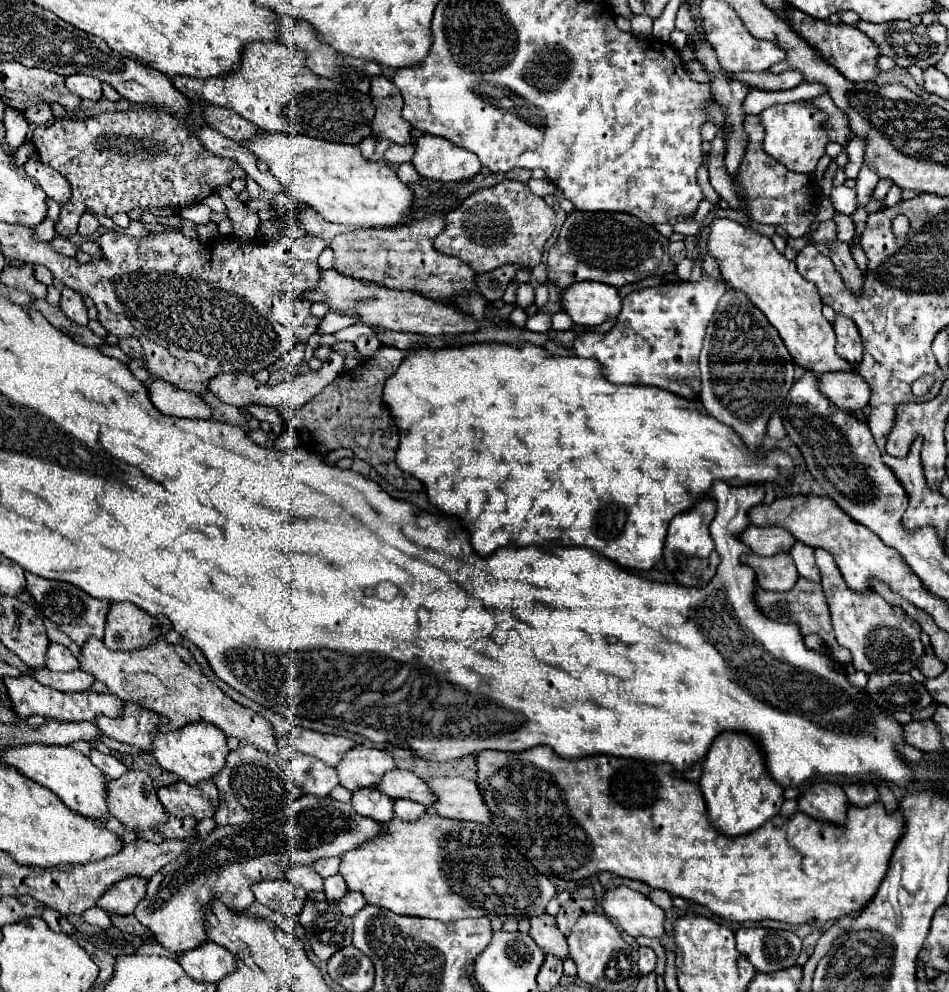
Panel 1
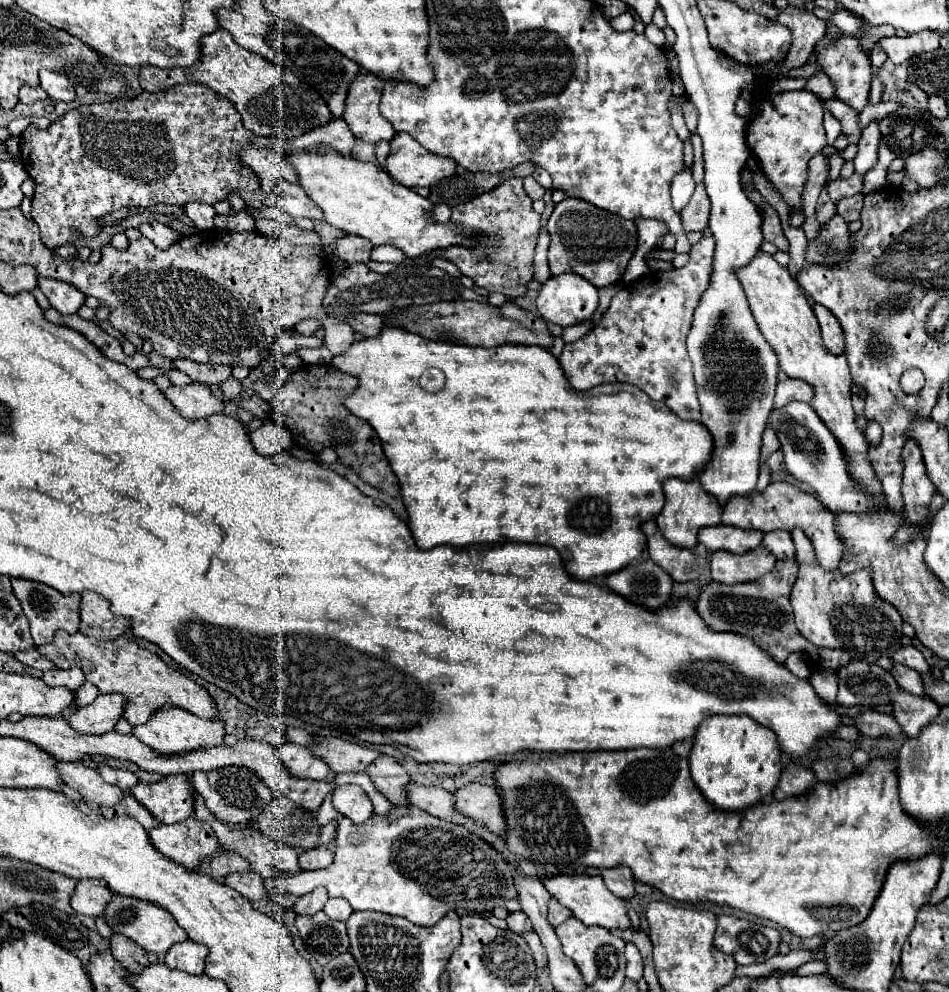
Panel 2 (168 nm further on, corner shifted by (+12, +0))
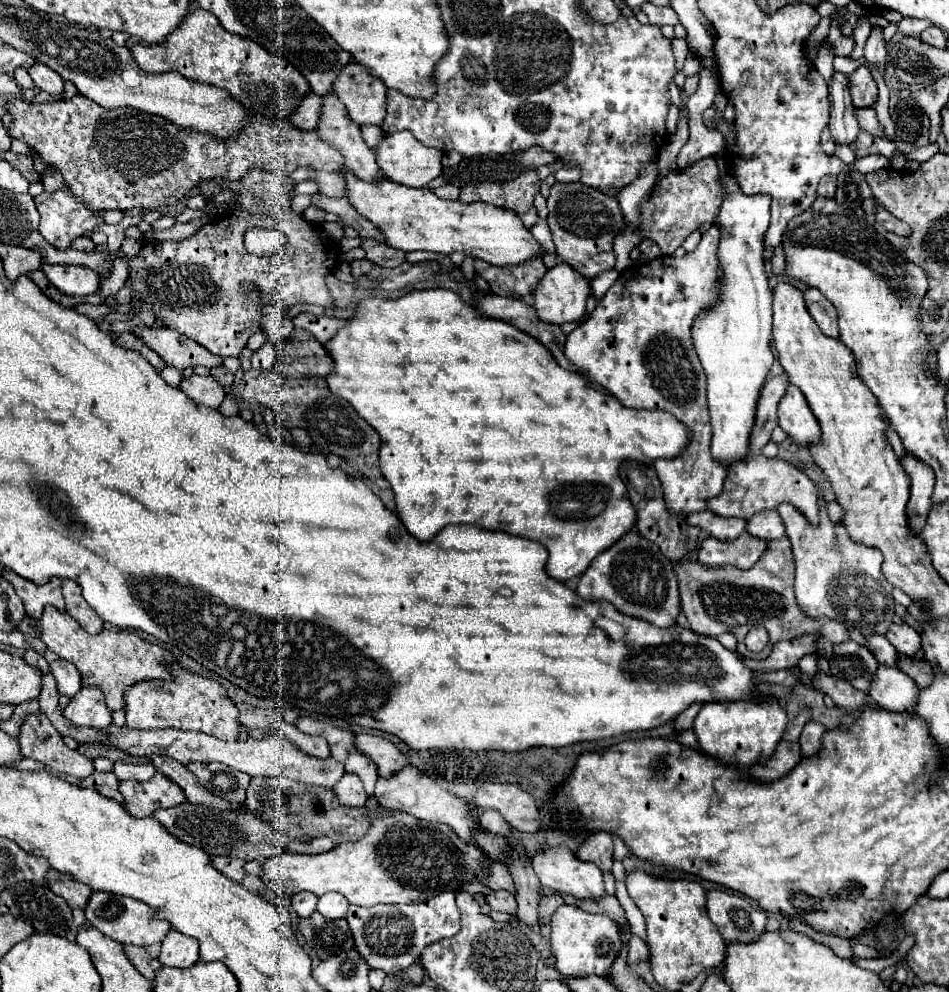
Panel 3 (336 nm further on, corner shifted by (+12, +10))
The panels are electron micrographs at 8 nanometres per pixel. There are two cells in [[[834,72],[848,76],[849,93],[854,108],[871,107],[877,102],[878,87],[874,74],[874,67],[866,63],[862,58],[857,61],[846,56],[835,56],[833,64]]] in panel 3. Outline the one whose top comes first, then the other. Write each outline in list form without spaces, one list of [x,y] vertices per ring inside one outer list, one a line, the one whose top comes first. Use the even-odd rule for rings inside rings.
[[[835,56],[834,58],[834,72],[843,73],[845,74],[845,76],[848,76],[850,73],[853,73],[853,71],[855,71],[855,68],[859,68],[859,66],[867,66],[869,70],[874,69],[874,67],[866,63],[865,58],[859,59],[857,61],[846,56]]]
[[[859,66],[848,75],[848,89],[854,108],[871,107],[877,102],[876,77],[871,77],[871,74],[874,74],[874,71],[869,70],[867,66]]]

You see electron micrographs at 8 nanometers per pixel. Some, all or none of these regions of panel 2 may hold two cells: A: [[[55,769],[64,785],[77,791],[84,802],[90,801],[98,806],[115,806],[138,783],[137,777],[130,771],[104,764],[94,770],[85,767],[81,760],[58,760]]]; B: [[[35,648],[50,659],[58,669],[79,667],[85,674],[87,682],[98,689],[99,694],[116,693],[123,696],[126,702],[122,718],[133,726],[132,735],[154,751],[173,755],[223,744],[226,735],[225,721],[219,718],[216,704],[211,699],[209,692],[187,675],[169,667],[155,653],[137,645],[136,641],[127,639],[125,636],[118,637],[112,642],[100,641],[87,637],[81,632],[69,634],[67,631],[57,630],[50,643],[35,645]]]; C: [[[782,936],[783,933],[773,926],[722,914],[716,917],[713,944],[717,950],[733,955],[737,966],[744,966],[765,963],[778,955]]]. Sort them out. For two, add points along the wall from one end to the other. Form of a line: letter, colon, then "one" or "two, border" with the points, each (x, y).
A: two, border (97, 769), (100, 776), (111, 785), (129, 790)
B: two, border (218, 718), (199, 716), (178, 706), (165, 705), (155, 710), (145, 722), (133, 726)
C: one

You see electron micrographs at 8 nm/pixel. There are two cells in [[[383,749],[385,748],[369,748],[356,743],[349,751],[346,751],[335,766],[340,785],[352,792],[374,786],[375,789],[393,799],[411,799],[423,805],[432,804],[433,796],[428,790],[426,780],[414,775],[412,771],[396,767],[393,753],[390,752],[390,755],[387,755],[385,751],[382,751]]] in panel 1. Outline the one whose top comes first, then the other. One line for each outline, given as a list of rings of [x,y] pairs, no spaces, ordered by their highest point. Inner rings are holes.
[[[356,743],[346,751],[335,766],[340,785],[355,792],[379,783],[381,776],[396,766],[393,753],[387,755],[383,749],[385,748],[369,748]]]
[[[396,766],[386,771],[374,787],[393,799],[411,799],[423,805],[430,805],[433,802],[433,796],[428,790],[426,780],[414,775],[412,771]]]

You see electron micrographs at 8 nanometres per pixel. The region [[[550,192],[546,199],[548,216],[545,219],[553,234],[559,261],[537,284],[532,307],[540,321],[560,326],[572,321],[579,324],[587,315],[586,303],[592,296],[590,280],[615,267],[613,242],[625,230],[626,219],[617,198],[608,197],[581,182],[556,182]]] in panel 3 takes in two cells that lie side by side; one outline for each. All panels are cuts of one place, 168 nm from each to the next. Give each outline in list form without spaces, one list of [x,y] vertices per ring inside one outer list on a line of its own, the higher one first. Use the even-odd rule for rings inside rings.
[[[556,182],[550,192],[546,199],[548,216],[545,219],[553,234],[559,261],[571,265],[587,280],[613,269],[616,264],[613,242],[626,227],[626,219],[617,198],[608,197],[599,189],[581,182]]]
[[[558,261],[553,268],[548,269],[543,275],[537,284],[534,296],[535,303],[532,307],[534,307],[540,321],[555,323],[560,326],[562,323],[572,321],[579,324],[587,315],[586,303],[589,296],[592,296],[592,288],[590,280],[576,272],[571,265]]]

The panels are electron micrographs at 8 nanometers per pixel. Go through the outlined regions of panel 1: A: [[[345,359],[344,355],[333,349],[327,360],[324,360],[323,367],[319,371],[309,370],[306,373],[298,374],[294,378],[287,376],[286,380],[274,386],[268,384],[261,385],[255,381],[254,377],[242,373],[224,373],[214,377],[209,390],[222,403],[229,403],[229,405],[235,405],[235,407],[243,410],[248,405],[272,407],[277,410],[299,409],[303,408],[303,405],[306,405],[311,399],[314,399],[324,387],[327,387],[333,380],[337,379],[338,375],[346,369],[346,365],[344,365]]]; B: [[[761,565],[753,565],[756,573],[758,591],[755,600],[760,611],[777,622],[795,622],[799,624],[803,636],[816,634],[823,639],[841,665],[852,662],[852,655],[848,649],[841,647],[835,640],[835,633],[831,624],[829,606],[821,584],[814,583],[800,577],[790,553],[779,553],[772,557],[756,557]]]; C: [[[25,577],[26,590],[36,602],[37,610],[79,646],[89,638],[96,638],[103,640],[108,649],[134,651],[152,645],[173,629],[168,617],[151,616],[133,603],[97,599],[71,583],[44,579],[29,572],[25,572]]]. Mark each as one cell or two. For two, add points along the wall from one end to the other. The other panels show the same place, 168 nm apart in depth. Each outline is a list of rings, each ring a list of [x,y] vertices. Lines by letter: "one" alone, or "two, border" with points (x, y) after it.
A: one
B: two, border (799, 576), (797, 582), (788, 590), (776, 591), (758, 588)
C: two, border (112, 602), (106, 614), (103, 639)

